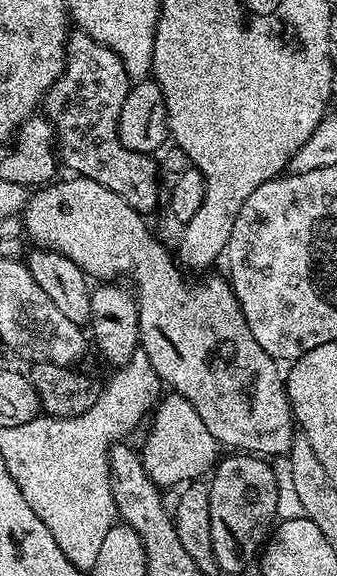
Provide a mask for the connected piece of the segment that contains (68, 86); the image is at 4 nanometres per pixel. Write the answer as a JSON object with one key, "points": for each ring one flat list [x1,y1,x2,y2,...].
{"points":[[75,32,67,39,67,63,63,65,63,74,47,89,45,99,45,116,55,129,57,158,68,166,72,175,97,180,97,184,105,184,109,192,117,192,121,200,125,200,134,210,148,212,159,202,159,174,155,171,155,158,132,152,125,148,119,139,119,117,121,104,125,104,125,96,131,90,133,79,125,72,125,64,109,48,102,46,97,40,82,32]]}

